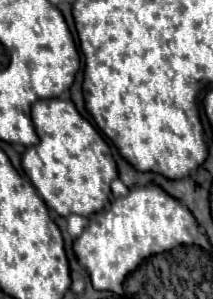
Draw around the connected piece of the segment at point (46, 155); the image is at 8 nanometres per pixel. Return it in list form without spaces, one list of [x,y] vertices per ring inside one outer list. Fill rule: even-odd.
[[[62,98],[34,102],[30,116],[40,142],[24,152],[22,168],[46,206],[64,218],[70,214],[88,216],[102,210],[110,198],[110,182],[118,176],[118,170],[110,146],[100,132],[78,114],[70,100]]]

